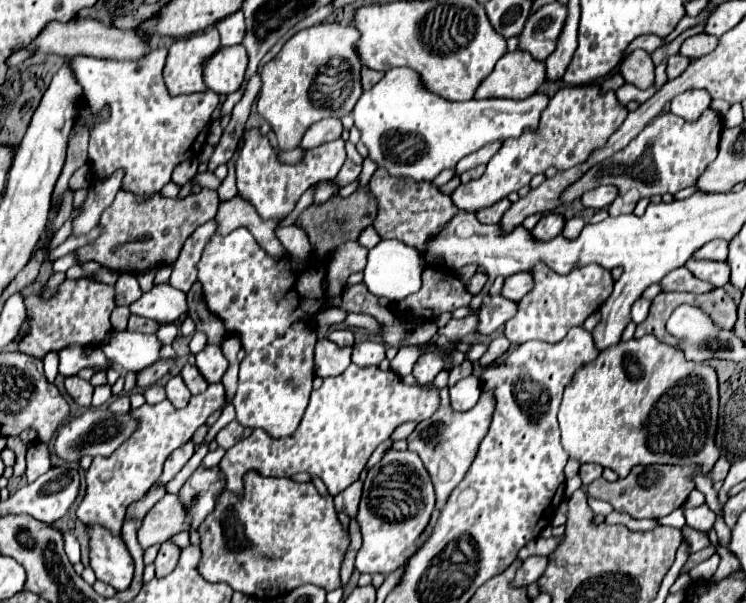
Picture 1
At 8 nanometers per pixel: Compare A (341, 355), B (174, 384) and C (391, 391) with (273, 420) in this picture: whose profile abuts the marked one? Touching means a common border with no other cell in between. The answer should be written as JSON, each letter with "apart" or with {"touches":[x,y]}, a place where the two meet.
{"A":{"touches":[314,360]},"B":"apart","C":{"touches":[295,429]}}

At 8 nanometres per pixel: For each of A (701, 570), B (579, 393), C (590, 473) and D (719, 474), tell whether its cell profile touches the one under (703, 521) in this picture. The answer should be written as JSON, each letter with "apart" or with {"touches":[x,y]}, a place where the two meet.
{"A":"apart","B":{"touches":[711,508]},"C":"apart","D":"apart"}

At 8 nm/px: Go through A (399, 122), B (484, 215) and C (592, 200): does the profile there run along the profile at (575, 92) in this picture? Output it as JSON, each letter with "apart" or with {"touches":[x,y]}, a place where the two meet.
{"A":{"touches":[529,127]},"B":{"touches":[492,204]},"C":"apart"}

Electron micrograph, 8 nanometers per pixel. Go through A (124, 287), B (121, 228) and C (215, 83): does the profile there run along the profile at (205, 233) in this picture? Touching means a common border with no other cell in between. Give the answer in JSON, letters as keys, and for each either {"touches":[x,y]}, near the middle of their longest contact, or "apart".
{"A":"apart","B":{"touches":[187,238]},"C":"apart"}

